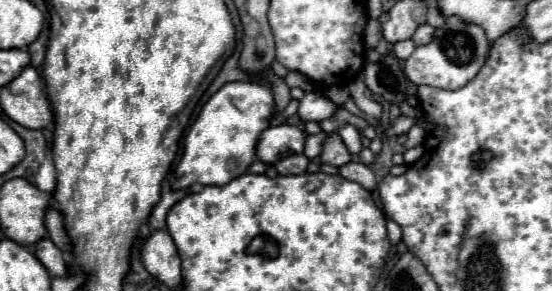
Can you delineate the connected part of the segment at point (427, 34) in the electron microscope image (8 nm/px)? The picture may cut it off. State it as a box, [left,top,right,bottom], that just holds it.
[413,24,435,46]

